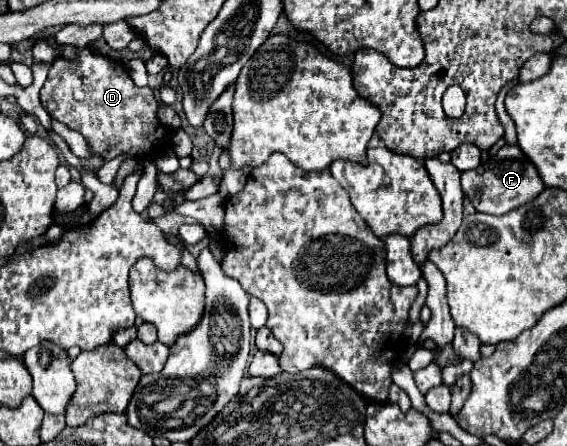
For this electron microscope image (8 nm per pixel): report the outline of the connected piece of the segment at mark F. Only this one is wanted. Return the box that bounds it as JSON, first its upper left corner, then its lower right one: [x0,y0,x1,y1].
[461,146,545,216]

